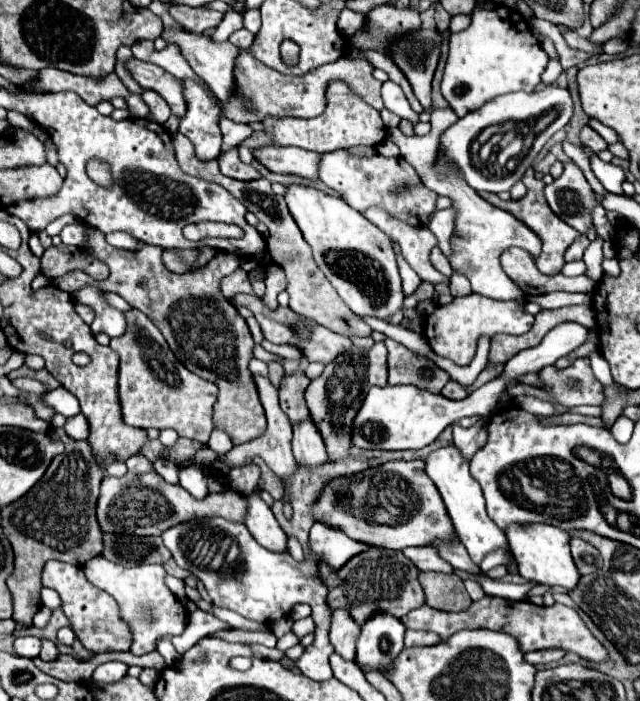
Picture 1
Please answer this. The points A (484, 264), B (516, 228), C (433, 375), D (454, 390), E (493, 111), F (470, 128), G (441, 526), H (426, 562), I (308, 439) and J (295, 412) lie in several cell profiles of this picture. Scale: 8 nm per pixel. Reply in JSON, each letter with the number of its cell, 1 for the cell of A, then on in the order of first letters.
{"A":1,"B":1,"C":2,"D":3,"E":4,"F":4,"G":5,"H":6,"I":7,"J":8}

